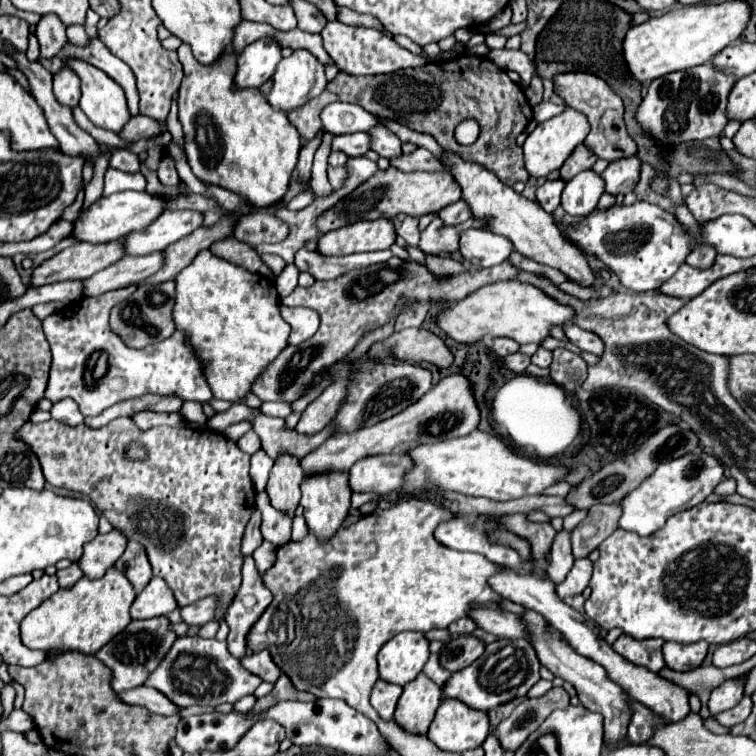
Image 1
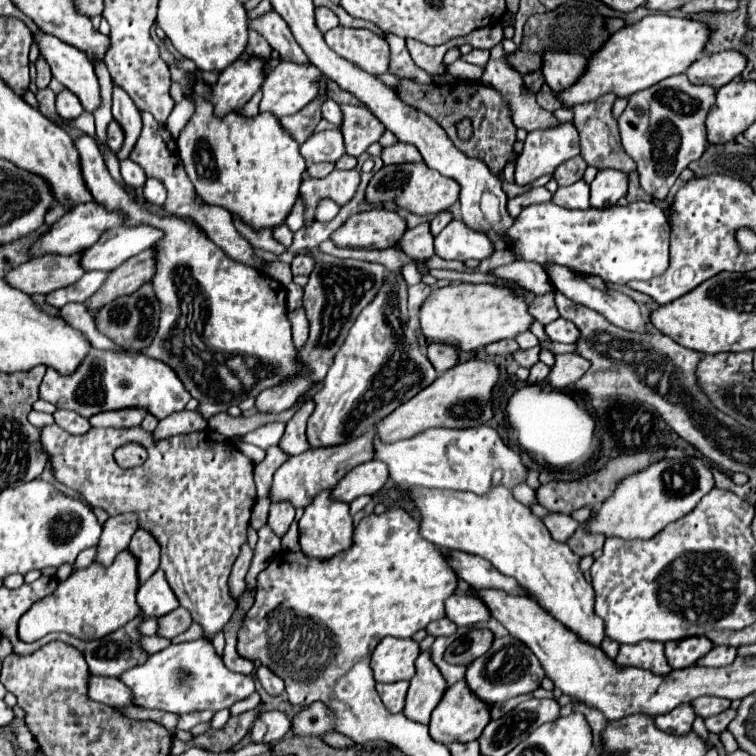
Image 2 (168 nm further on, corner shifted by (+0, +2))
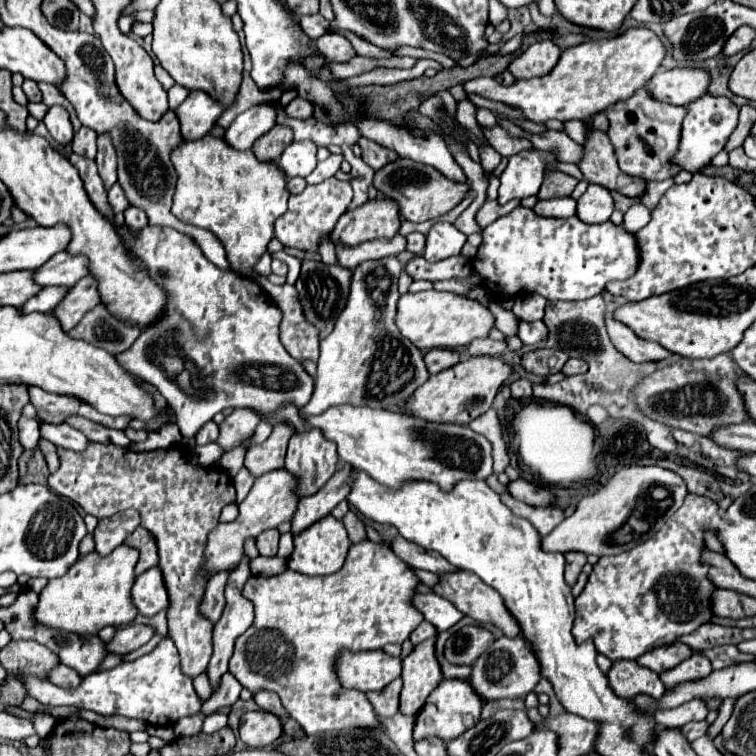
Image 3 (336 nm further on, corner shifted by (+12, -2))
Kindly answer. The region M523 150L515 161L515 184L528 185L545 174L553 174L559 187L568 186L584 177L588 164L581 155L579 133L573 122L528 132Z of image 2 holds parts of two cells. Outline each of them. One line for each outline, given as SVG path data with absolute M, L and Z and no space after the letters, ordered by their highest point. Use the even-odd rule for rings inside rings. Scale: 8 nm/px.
M563 122L556 126L528 132L523 141L523 150L515 161L515 184L528 185L545 174L553 174L560 164L581 155L579 133L573 122Z
M582 155L570 158L567 162L560 164L558 169L553 172L553 176L558 182L559 187L568 186L584 177L588 164L582 158Z

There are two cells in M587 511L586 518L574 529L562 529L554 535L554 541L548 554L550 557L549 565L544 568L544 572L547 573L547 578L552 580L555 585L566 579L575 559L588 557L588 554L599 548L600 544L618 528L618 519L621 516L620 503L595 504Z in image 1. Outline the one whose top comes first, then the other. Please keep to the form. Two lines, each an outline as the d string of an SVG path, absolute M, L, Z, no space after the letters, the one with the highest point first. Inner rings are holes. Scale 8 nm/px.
M620 503L595 504L587 510L588 515L571 529L571 550L574 559L588 557L618 528L621 516Z
M569 529L556 532L548 555L550 557L549 565L544 568L544 572L547 573L547 578L556 585L566 579L575 562L571 550L571 531Z

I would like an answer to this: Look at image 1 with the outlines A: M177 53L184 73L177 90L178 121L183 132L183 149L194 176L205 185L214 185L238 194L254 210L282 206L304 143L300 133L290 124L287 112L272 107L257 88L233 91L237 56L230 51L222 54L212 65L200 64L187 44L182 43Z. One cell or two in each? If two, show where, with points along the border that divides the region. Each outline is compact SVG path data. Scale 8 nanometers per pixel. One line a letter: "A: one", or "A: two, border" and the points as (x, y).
A: one

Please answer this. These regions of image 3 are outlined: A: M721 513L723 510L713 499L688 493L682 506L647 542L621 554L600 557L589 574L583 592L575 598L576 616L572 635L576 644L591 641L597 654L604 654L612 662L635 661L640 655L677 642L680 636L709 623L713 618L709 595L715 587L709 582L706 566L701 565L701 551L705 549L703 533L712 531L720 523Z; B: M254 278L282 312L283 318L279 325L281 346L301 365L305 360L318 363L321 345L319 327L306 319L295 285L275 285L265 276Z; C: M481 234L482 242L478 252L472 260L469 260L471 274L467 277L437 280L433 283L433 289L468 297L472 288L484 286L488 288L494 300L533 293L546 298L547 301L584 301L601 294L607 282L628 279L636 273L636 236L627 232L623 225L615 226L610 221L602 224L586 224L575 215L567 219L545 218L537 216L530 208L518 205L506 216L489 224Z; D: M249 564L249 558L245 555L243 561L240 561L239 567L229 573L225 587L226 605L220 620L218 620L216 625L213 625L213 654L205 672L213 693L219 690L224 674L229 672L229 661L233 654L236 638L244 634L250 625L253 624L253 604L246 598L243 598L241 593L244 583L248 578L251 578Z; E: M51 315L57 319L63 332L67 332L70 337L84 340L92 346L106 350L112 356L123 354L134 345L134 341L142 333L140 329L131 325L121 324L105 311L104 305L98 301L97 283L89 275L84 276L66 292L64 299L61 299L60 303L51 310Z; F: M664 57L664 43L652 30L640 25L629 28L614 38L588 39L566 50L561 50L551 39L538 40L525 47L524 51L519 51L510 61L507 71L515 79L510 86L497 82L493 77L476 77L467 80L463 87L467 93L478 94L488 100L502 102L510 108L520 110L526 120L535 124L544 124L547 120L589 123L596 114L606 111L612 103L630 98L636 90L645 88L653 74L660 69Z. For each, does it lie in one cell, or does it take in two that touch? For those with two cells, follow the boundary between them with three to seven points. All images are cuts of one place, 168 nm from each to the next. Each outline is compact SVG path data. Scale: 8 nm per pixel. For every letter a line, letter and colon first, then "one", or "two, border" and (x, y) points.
A: one
B: one
C: one
D: one
E: two, border (99, 303), (94, 305), (67, 332)
F: two, border (561, 50), (559, 58), (546, 73), (515, 79)

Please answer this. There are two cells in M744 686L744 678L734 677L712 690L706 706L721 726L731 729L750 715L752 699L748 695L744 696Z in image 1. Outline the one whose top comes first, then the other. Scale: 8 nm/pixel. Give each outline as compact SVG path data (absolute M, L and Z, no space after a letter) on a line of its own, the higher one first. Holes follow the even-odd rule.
M734 677L714 688L706 701L707 710L712 714L712 717L734 708L745 697L744 686L744 678Z
M748 695L742 698L734 708L720 712L720 714L714 716L716 722L719 722L721 726L733 728L734 725L744 722L746 718L750 715L753 704L752 699Z

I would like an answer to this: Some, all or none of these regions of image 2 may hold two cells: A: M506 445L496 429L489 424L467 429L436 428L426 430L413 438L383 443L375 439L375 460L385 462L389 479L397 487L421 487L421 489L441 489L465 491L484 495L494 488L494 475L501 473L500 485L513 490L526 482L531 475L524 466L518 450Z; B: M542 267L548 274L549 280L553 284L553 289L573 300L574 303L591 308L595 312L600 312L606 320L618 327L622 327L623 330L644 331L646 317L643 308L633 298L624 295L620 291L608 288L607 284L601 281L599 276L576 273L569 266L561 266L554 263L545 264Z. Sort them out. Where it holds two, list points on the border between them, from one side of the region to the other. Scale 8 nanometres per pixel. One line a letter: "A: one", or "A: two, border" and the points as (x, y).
A: one
B: one

